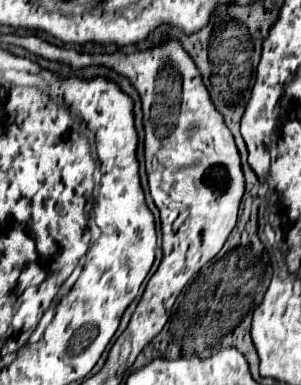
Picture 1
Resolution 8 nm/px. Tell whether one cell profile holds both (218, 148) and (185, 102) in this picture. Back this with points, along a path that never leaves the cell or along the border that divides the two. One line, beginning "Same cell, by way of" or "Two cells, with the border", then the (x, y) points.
Same cell, by way of (218, 137), (193, 121)

